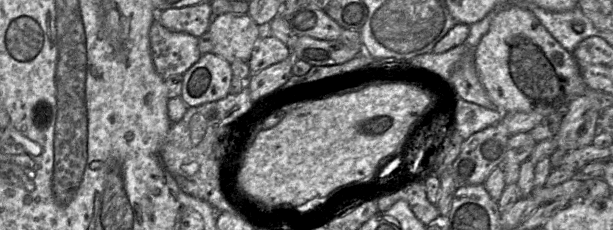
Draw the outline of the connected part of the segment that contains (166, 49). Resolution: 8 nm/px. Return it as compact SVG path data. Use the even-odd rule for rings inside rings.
M156 18L149 30L152 62L156 72L165 80L172 75L183 75L201 57L198 38L185 32L173 32L165 28Z

